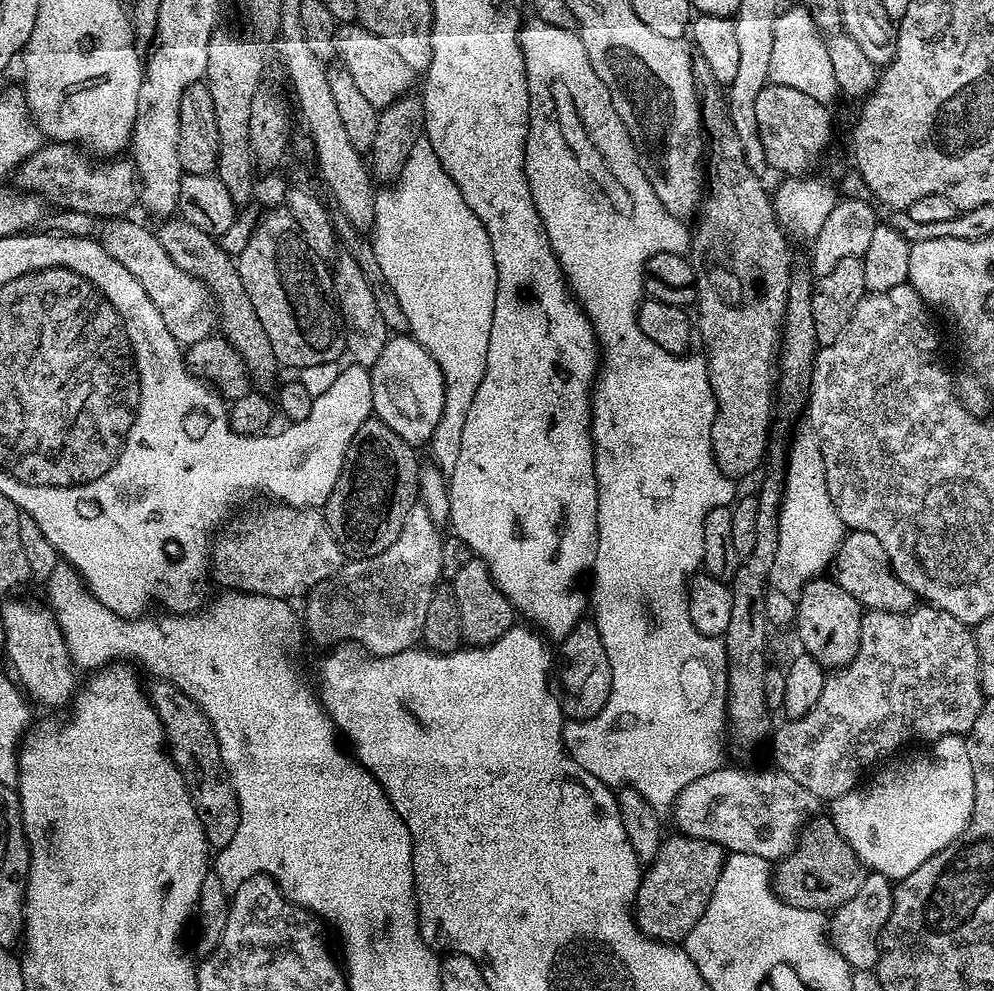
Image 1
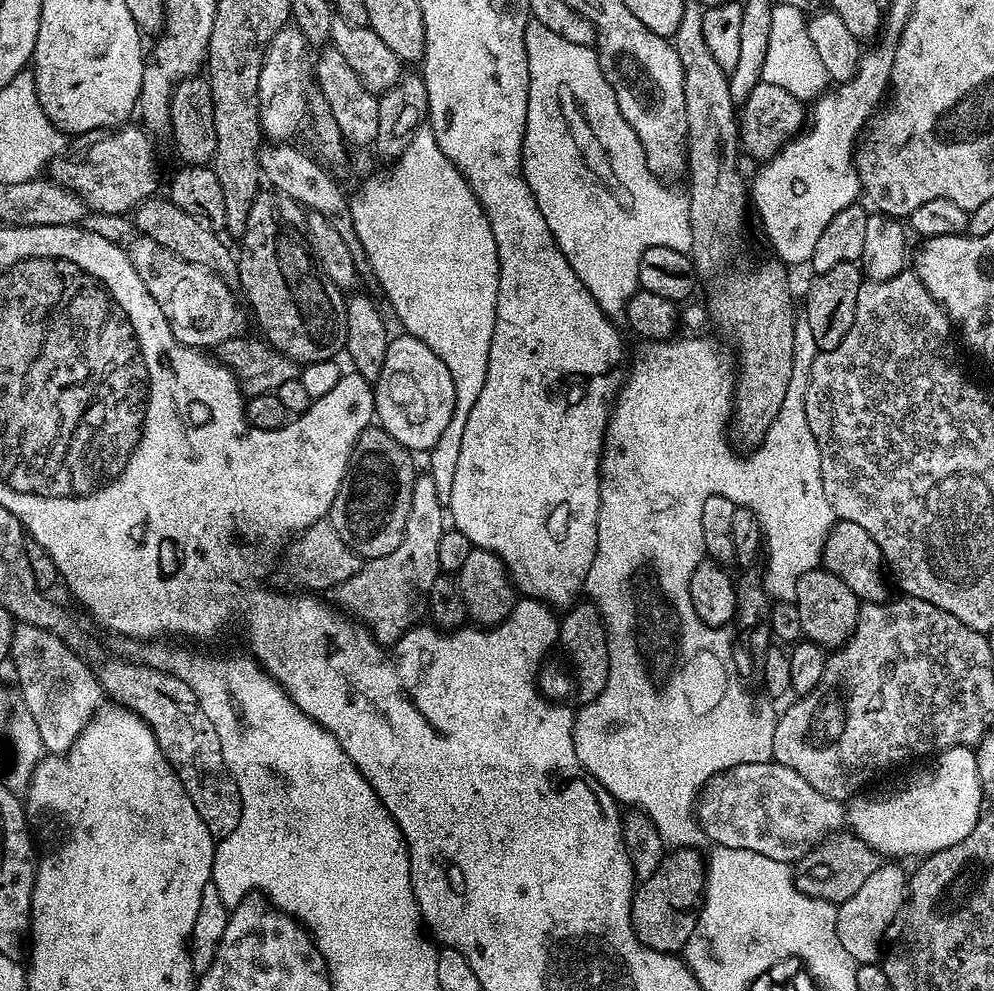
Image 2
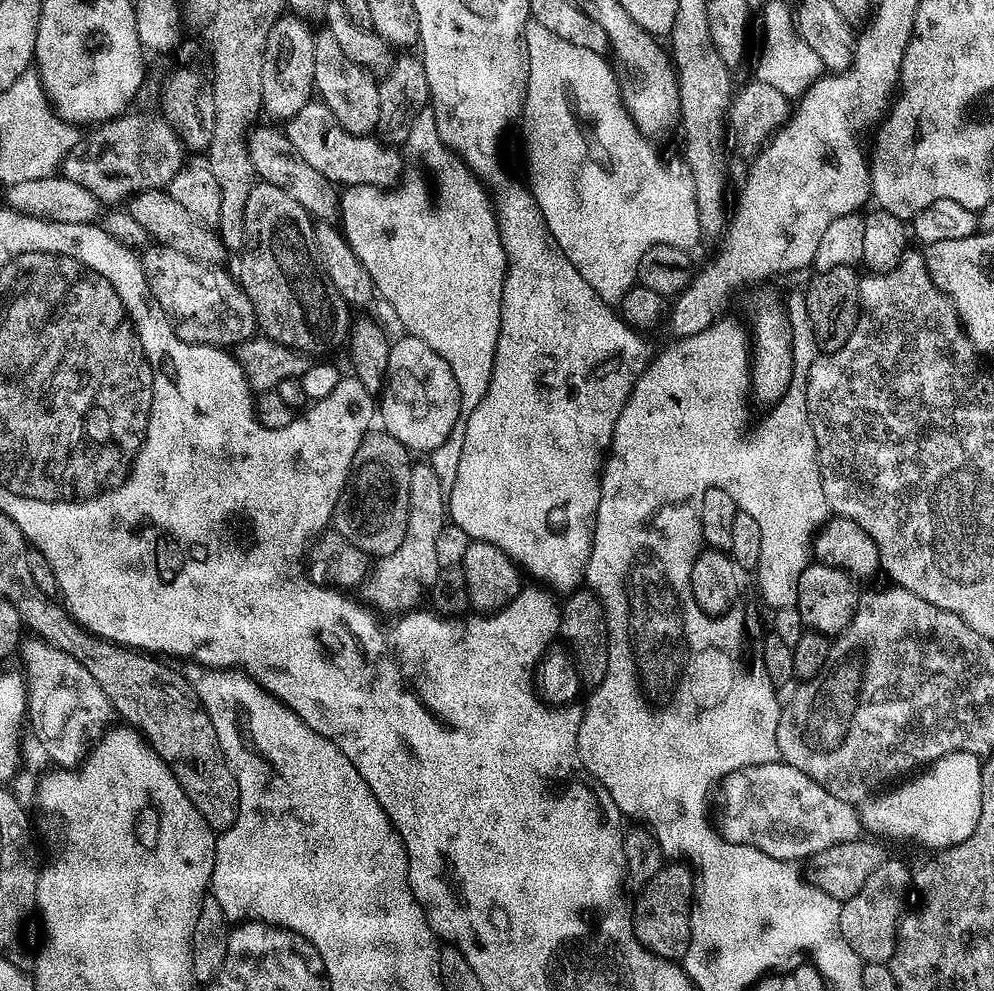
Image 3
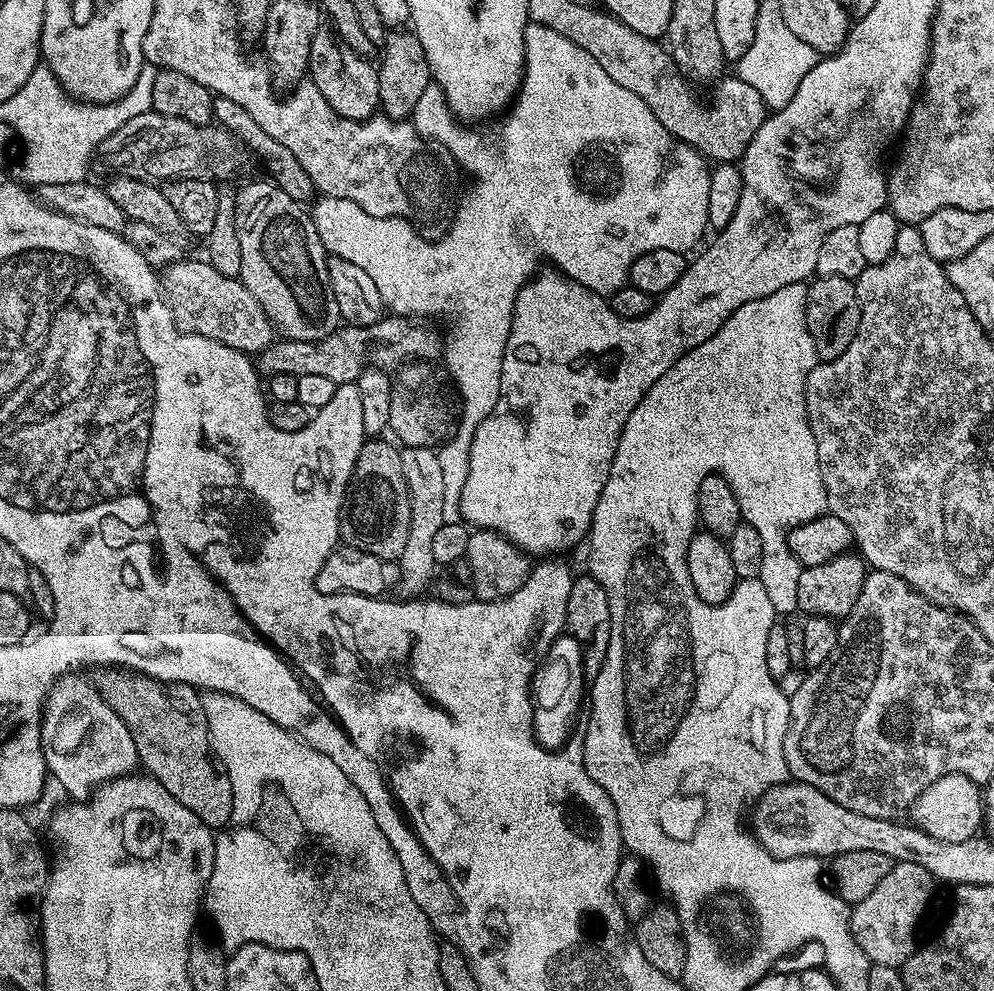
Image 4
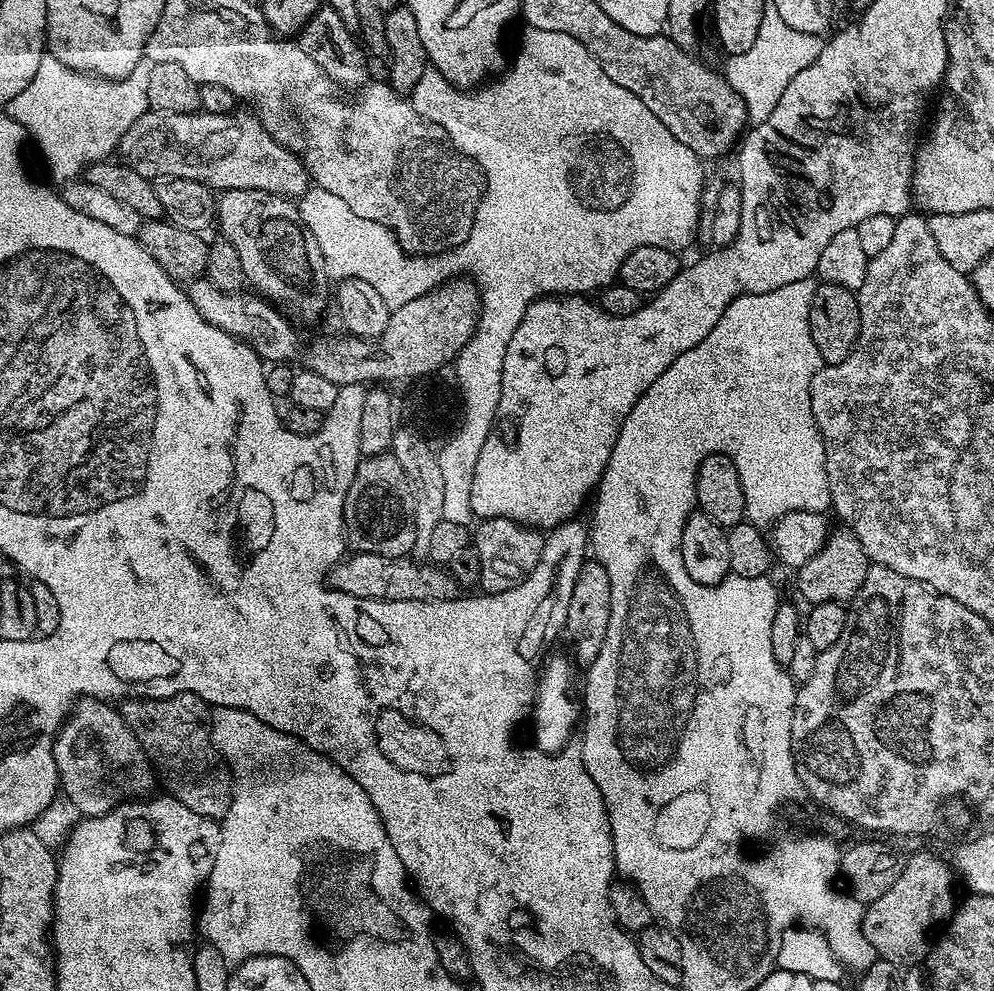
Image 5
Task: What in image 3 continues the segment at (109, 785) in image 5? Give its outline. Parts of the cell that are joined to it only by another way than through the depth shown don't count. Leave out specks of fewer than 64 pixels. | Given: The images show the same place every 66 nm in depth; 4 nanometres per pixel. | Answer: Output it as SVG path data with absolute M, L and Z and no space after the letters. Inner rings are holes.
M39 638L25 639L18 652L21 657L24 655L25 669L23 668L23 671L26 673L28 685L26 720L30 725L31 735L42 742L53 765L64 770L72 770L83 765L90 749L105 735L104 727L107 726L108 719L113 719L114 716L111 702L106 698L106 694L102 694L102 686L94 682L90 670L84 668L84 661L76 660L70 654L63 652L61 648L46 644Z

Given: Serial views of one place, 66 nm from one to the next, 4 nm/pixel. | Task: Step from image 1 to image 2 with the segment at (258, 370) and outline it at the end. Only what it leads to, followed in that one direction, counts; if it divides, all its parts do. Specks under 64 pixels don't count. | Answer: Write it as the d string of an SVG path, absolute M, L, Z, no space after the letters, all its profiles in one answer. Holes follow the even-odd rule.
M149 198L143 200L134 210L134 223L137 233L141 236L149 236L154 242L166 246L166 250L177 252L182 258L186 258L195 264L207 264L229 284L235 285L238 280L238 260L232 252L219 240L217 233L206 227L202 222L190 218L186 210L182 210L170 198L156 200Z

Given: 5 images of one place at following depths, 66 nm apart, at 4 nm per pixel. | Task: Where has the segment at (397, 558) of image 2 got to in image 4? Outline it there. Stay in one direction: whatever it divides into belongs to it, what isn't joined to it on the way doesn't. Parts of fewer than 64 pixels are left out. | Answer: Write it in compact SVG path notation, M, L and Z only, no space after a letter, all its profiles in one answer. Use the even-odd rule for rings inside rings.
M435 447L400 448L402 474L406 478L408 497L410 498L410 534L406 538L404 552L398 557L400 566L399 591L405 597L416 598L424 587L431 585L438 565L433 555L433 539L438 528L445 524L442 518L442 497L444 496L444 479L442 465L438 462L438 451Z

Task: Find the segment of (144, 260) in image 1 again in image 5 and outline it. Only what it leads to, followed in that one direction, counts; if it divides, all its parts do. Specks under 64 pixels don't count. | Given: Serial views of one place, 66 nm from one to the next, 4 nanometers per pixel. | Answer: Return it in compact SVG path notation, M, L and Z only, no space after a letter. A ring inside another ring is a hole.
M206 278L191 281L187 289L189 300L198 310L198 314L210 322L210 326L218 326L218 330L226 330L235 340L248 344L259 354L261 361L289 363L295 355L299 355L302 343L298 338L295 325L276 306L256 294L247 296L247 291L223 292L213 286Z

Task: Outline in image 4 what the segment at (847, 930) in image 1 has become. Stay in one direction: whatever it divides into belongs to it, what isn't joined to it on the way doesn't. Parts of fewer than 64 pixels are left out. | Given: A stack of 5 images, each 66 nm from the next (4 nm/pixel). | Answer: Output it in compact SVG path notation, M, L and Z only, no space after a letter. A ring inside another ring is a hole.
M895 862L890 874L886 874L886 878L874 886L873 892L851 909L852 936L858 946L862 946L862 954L866 954L871 964L903 969L918 947L916 931L932 900L932 884L933 876L918 866L918 862Z

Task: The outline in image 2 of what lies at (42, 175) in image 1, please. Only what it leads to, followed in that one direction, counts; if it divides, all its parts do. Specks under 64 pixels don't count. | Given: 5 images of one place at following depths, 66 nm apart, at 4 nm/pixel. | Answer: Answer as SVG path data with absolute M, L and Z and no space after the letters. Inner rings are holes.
M121 126L111 130L73 135L64 151L52 159L51 179L66 190L78 194L78 198L82 198L85 205L93 212L119 216L131 213L143 200L149 199L156 188L156 152L152 149L153 137L143 127L132 127Z

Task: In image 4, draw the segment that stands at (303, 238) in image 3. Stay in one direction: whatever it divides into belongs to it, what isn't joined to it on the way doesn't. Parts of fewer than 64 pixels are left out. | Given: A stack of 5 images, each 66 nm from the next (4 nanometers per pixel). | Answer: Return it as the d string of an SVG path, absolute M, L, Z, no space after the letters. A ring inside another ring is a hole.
M271 179L252 180L235 193L236 229L238 246L242 246L242 270L239 280L254 294L266 318L283 339L314 342L326 338L341 327L342 321L338 302L334 302L334 290L328 277L329 257L324 251L324 243L318 238L309 209L303 203L290 197Z

